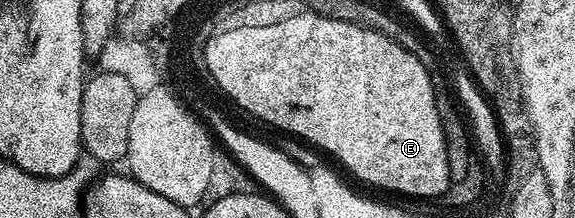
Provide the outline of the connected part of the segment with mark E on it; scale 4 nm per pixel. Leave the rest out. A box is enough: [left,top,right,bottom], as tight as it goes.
[203,18,450,199]

